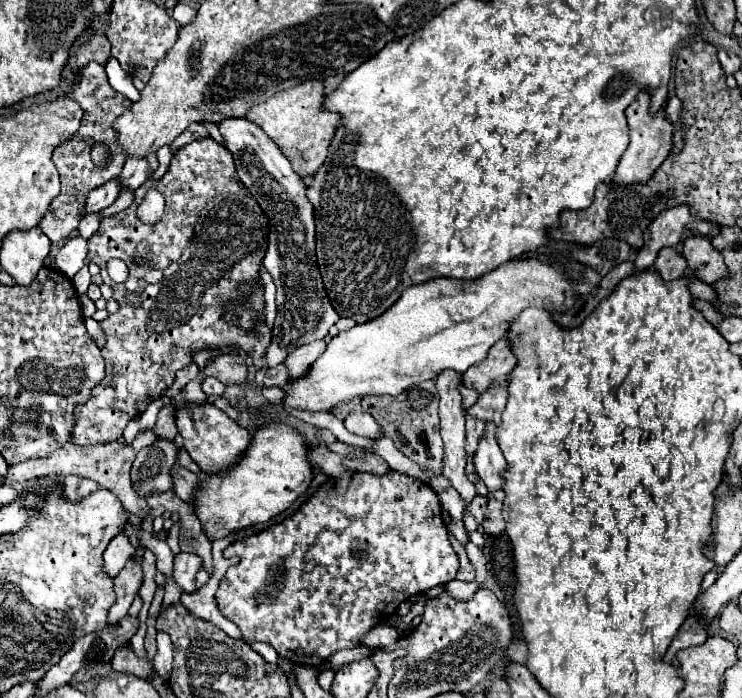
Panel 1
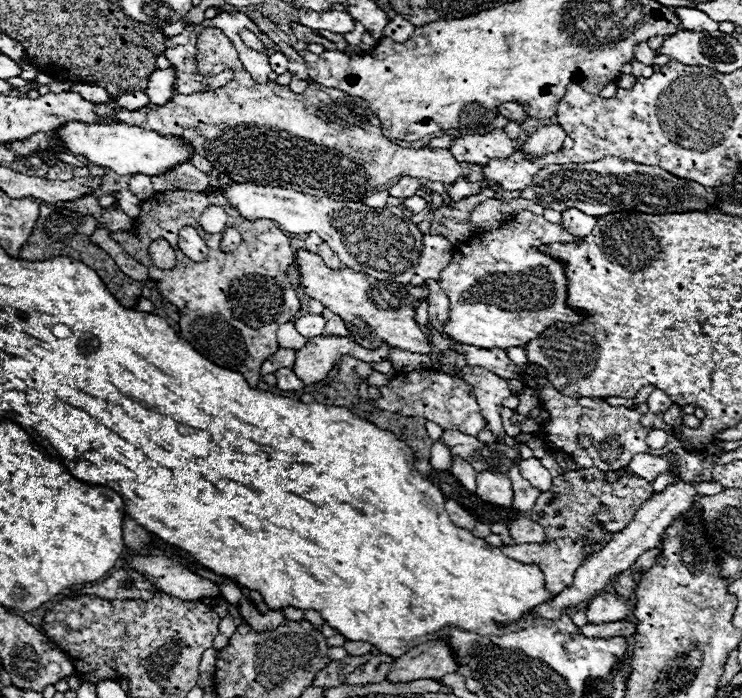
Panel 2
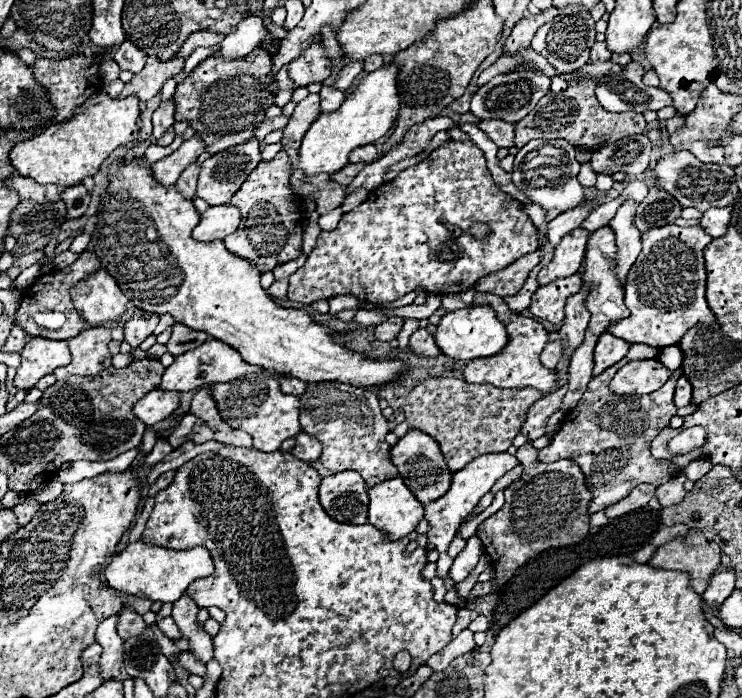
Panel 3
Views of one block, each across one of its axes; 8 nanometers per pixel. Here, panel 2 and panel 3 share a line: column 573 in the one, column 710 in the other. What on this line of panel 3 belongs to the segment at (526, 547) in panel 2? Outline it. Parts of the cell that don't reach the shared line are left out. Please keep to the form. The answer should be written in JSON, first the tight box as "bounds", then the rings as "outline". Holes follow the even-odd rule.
{"bounds":[648,530,722,594],"outline":[[[692,530],[690,534],[660,546],[648,564],[688,572],[692,588],[702,594],[708,588],[714,572],[722,566],[722,550],[714,540],[700,534],[700,530]]]}

